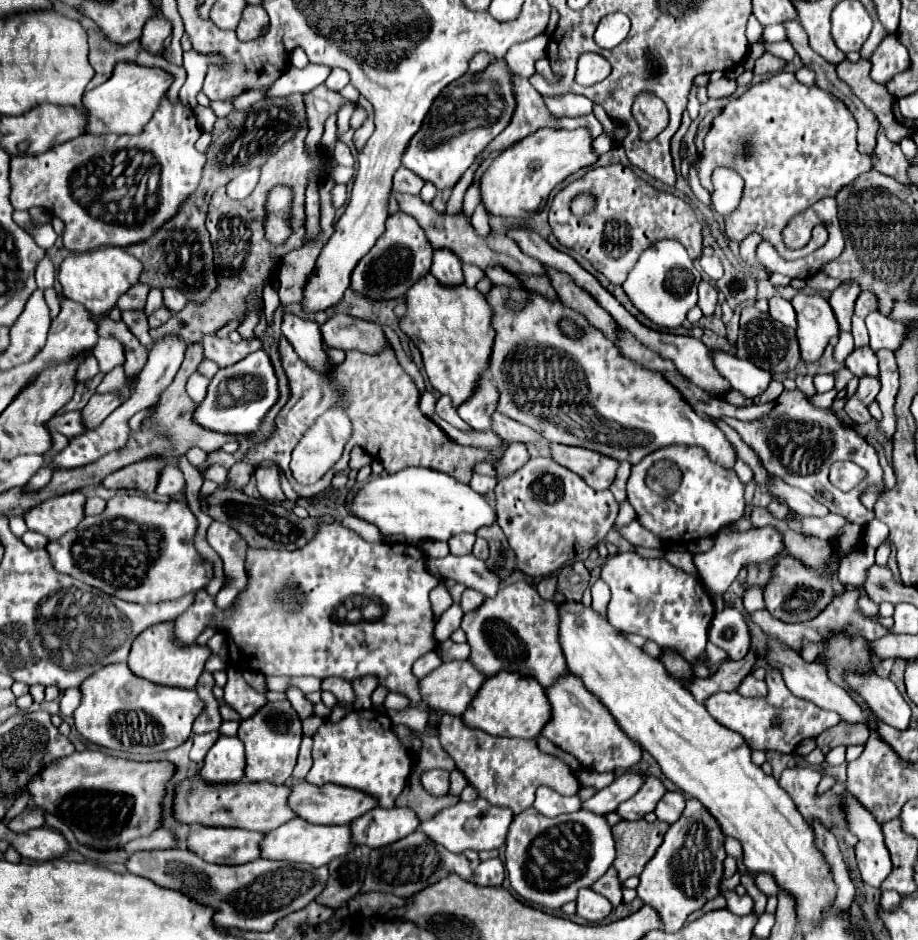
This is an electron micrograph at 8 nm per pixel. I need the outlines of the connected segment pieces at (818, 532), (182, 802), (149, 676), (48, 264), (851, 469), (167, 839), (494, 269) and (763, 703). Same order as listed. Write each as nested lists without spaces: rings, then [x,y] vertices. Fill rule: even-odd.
[[[828,514],[822,518],[800,516],[800,530],[806,536],[816,536],[822,540],[830,540],[840,530],[840,526],[844,526],[844,524],[846,524],[846,520],[842,516],[836,516],[836,514]]]
[[[200,778],[184,780],[178,786],[176,798],[174,798],[174,810],[176,818],[194,826],[222,826],[222,828],[244,828],[244,830],[256,830],[256,832],[272,832],[274,828],[290,822],[296,818],[296,812],[288,806],[290,788],[270,782],[238,782],[238,784],[224,784],[224,786],[208,786],[206,782],[200,782]]]
[[[160,622],[156,626],[150,626],[132,642],[132,650],[128,656],[128,666],[136,676],[142,676],[150,682],[162,684],[162,686],[178,686],[178,688],[194,688],[198,682],[198,676],[204,670],[204,662],[212,654],[208,646],[200,644],[188,644],[186,648],[178,644],[174,638],[174,624],[172,622]]]
[[[46,254],[36,268],[36,284],[40,290],[46,290],[46,288],[54,286],[54,280],[56,280],[56,270],[54,270],[52,258],[48,258],[48,254]]]
[[[834,462],[830,468],[830,482],[840,490],[856,488],[864,478],[864,470],[854,462]]]
[[[160,828],[156,830],[154,834],[150,834],[148,838],[140,838],[140,840],[134,840],[134,842],[128,842],[124,846],[126,852],[134,854],[138,850],[156,850],[156,848],[174,848],[176,846],[176,836],[172,834],[172,830],[168,828]]]
[[[488,266],[488,268],[484,268],[484,274],[492,280],[492,284],[508,284],[512,288],[520,288],[522,286],[520,280],[514,274],[508,274],[500,266]]]
[[[770,668],[766,674],[766,686],[768,694],[764,698],[744,698],[738,692],[720,692],[706,700],[706,710],[714,720],[718,720],[722,726],[738,732],[744,736],[750,748],[754,750],[774,750],[780,754],[792,754],[796,746],[806,738],[816,738],[822,730],[832,728],[838,718],[830,712],[824,712],[824,718],[816,718],[812,710],[816,710],[810,702],[804,702],[790,694],[790,690],[784,684],[782,672],[776,668]]]

